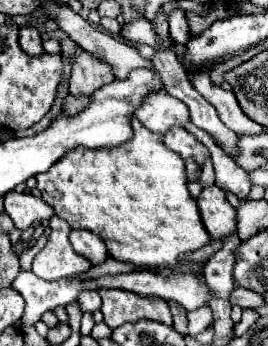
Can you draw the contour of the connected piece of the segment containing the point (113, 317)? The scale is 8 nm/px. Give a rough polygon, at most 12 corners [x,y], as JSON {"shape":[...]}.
{"shape":[[104,289],[102,313],[108,327],[138,319],[170,325],[166,301],[132,291]]}

